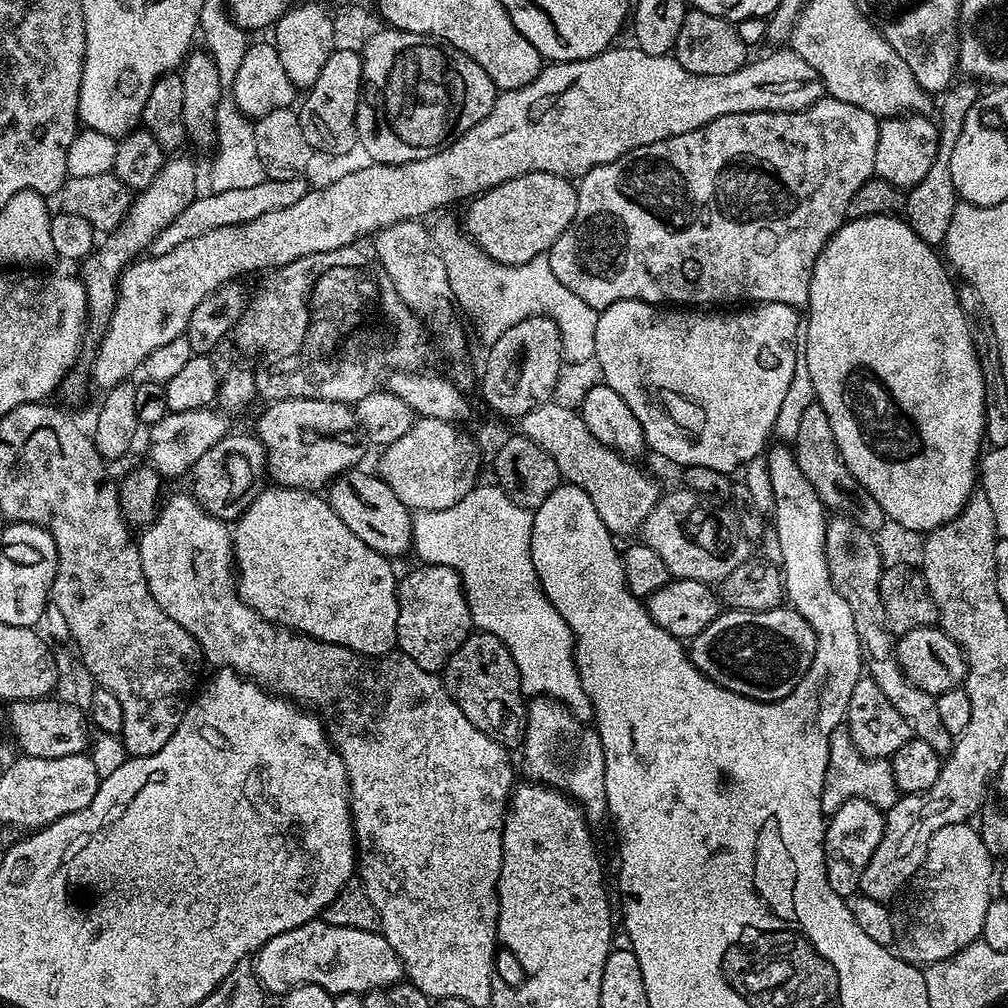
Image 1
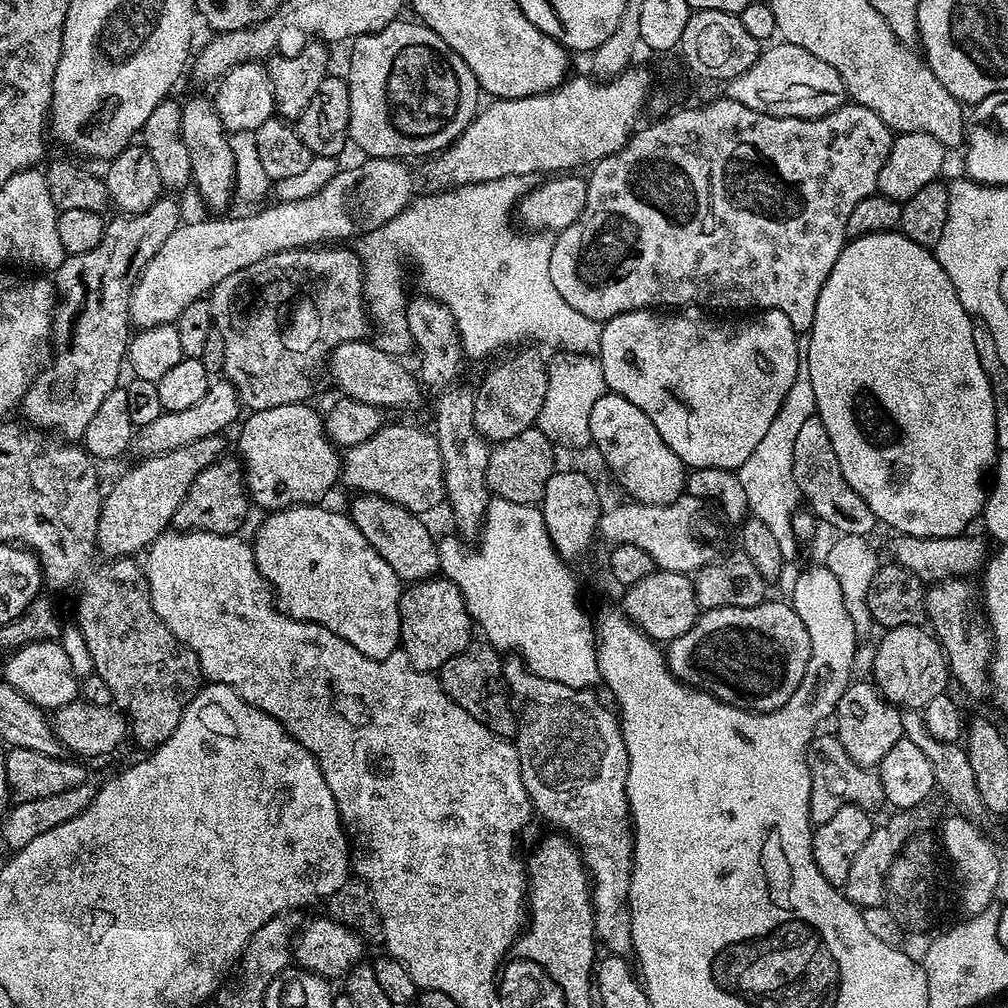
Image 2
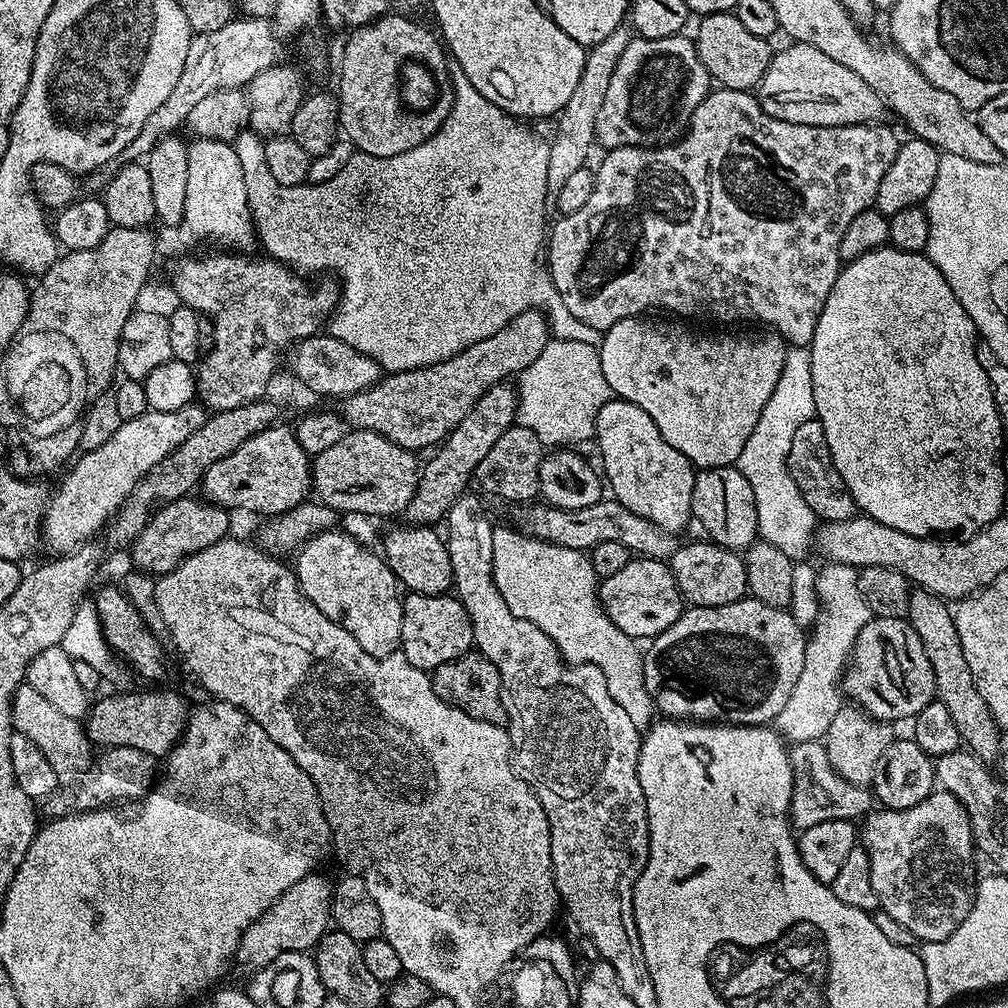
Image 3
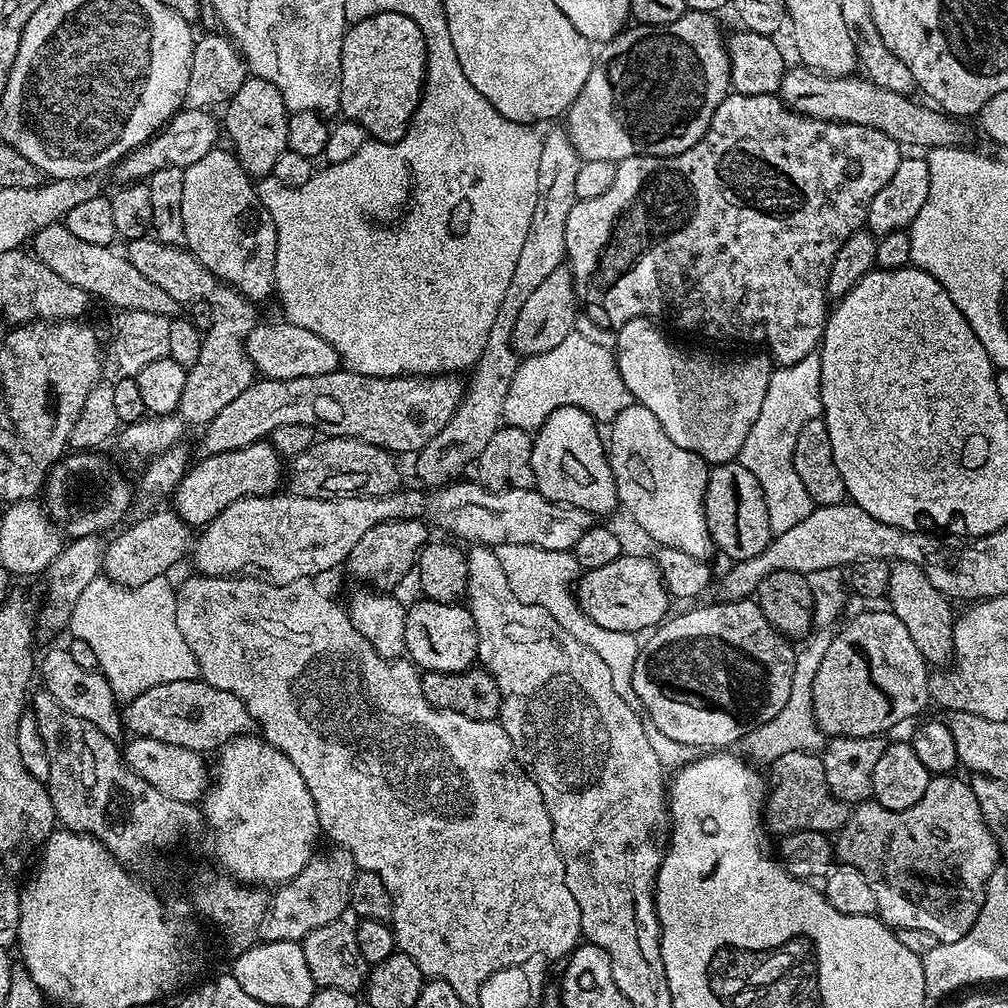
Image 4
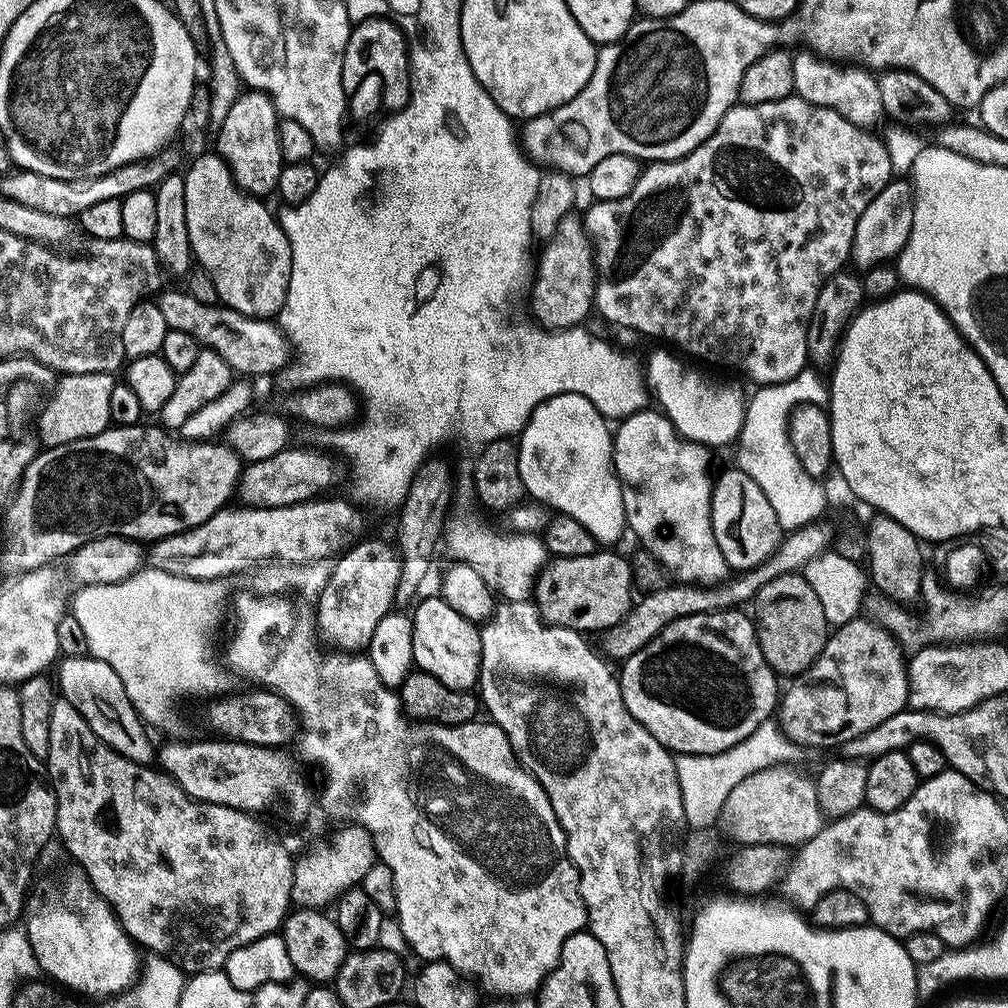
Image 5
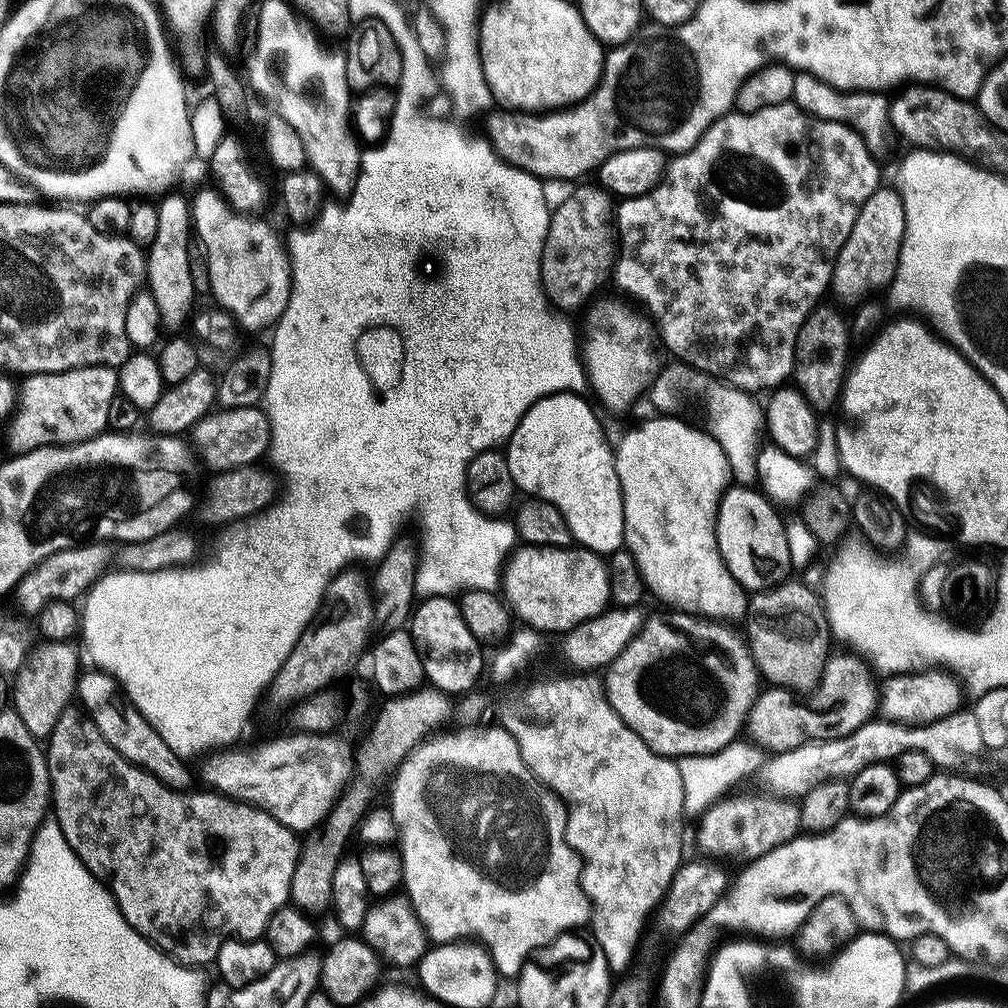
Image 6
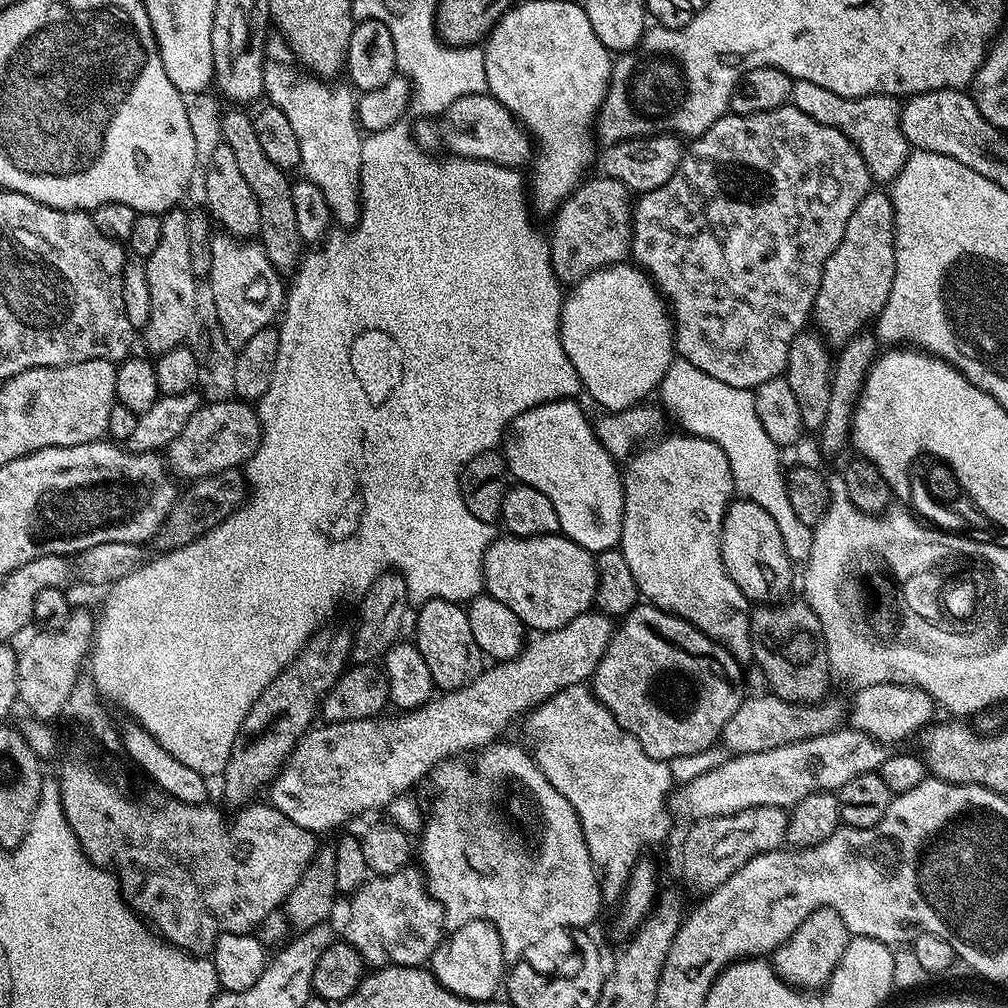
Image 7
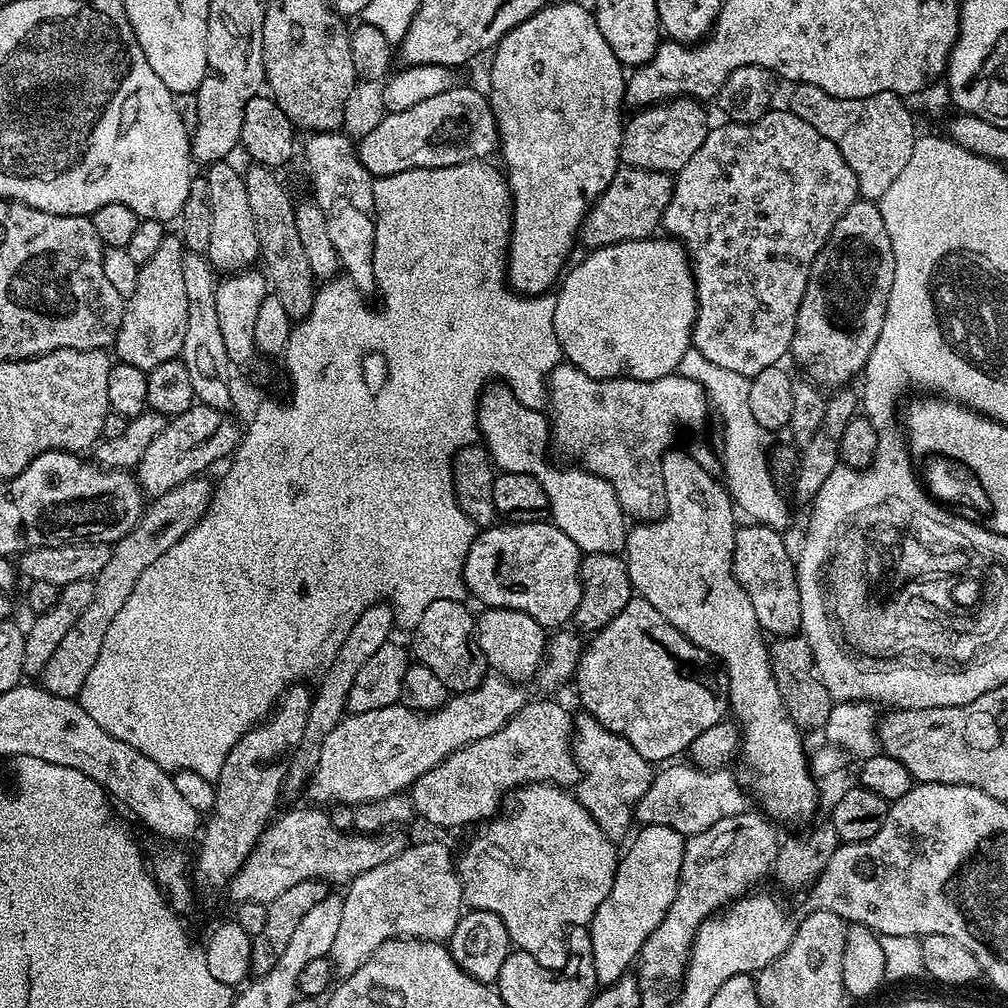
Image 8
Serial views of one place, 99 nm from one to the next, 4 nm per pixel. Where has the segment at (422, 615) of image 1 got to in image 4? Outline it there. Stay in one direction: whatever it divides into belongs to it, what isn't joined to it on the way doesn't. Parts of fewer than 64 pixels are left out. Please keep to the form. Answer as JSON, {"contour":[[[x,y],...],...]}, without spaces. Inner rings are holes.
{"contour":[[[420,598],[413,608],[407,609],[406,646],[407,659],[424,672],[464,672],[477,663],[478,634],[474,618],[463,603],[447,604]]]}

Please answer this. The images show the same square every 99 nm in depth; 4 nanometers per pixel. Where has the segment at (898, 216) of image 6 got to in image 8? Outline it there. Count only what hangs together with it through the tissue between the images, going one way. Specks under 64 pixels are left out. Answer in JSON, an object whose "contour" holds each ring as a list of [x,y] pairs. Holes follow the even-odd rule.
{"contour":[[[863,198],[838,218],[828,241],[810,266],[806,282],[806,294],[798,306],[798,318],[794,326],[794,338],[790,349],[791,359],[800,363],[805,377],[824,390],[843,388],[859,377],[870,358],[870,350],[882,334],[882,322],[886,318],[886,306],[890,298],[890,286],[894,286],[894,250],[890,246],[890,234],[882,222],[879,203]]]}

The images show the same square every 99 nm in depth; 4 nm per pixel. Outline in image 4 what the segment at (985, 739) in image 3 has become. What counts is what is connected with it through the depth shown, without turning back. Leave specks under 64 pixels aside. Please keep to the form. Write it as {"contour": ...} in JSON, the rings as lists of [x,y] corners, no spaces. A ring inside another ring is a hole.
{"contour":[[[895,561],[888,574],[889,611],[898,618],[910,633],[910,638],[931,667],[945,667],[953,659],[953,626],[956,612],[948,597],[936,590],[921,565]]]}

